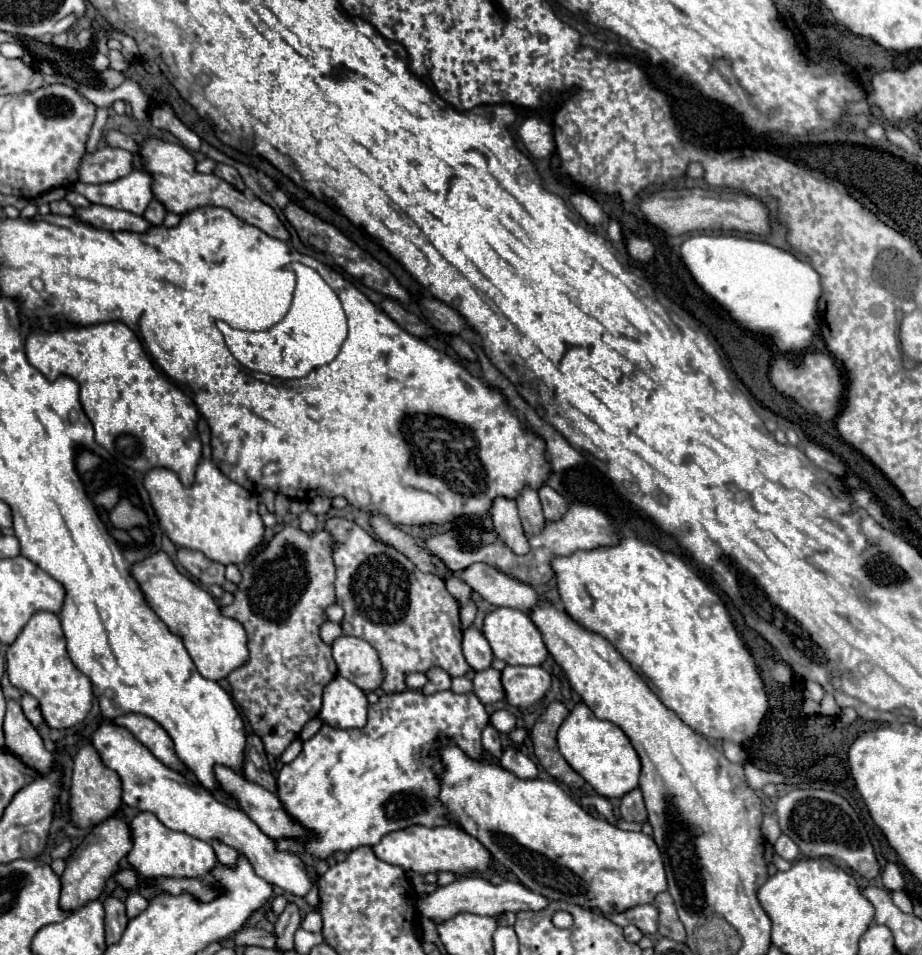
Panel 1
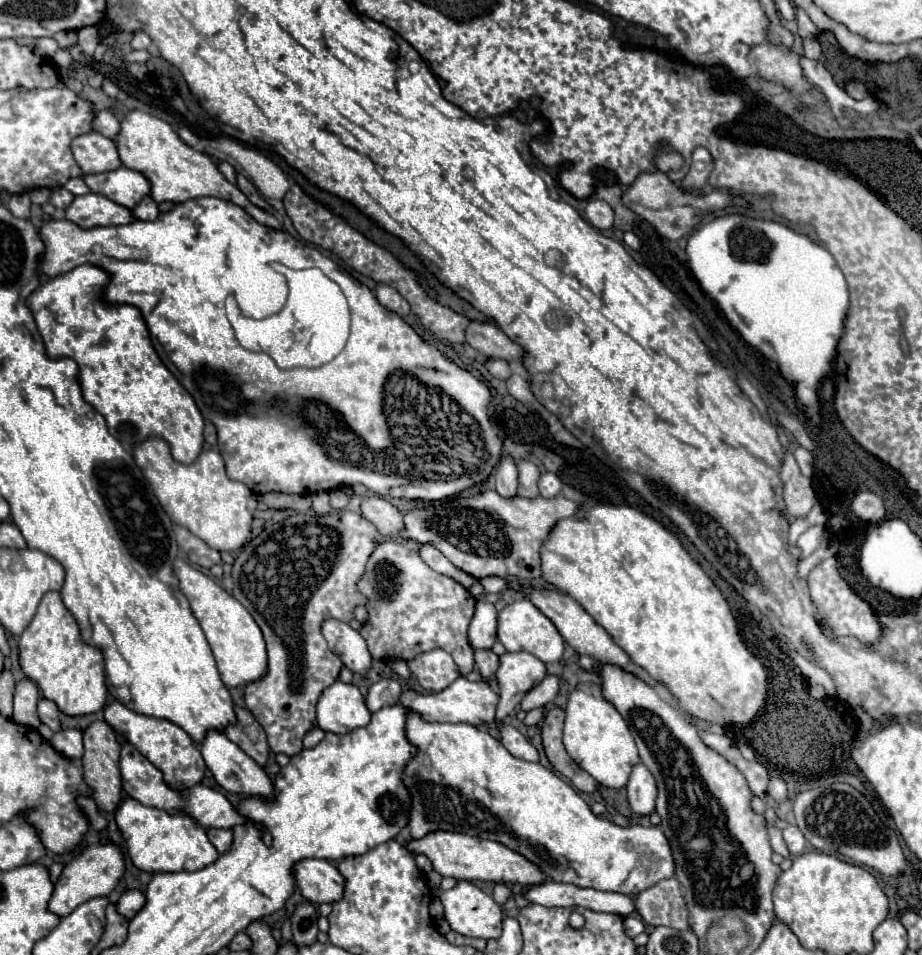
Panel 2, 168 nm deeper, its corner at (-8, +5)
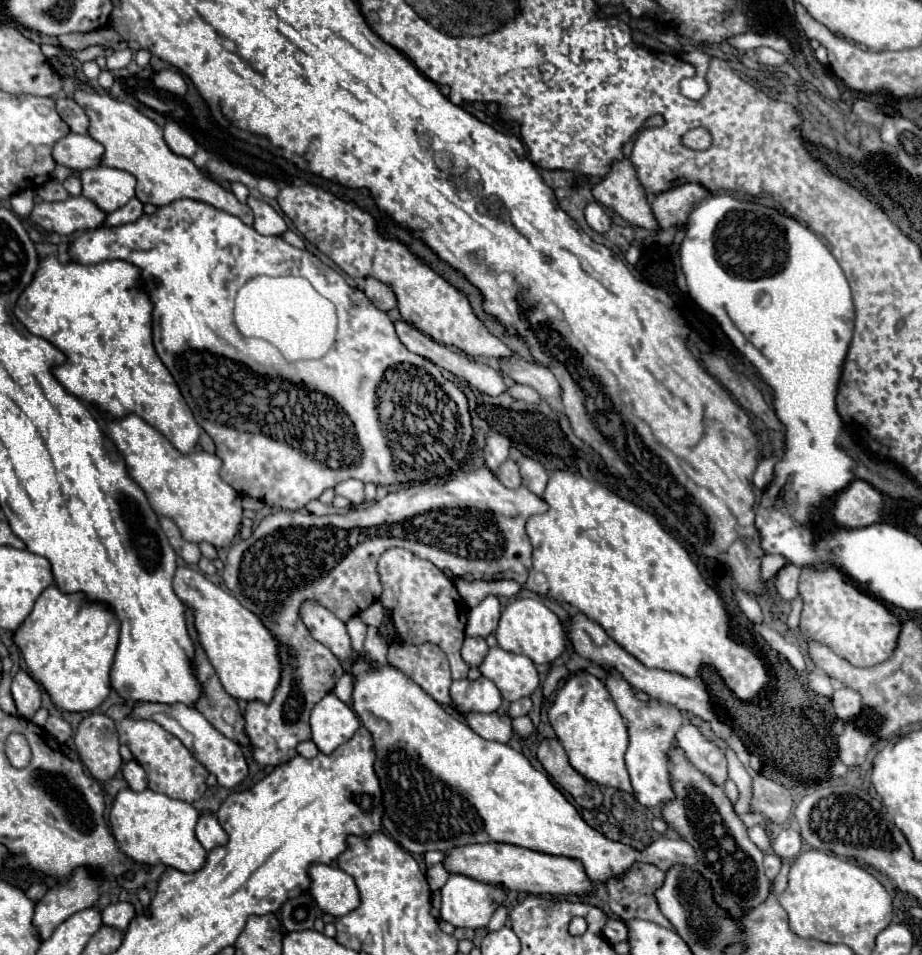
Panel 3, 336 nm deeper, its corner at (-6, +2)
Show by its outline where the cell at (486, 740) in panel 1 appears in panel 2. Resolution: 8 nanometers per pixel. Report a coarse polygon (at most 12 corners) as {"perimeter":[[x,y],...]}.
{"perimeter":[[504,653],[496,671],[502,721],[546,677],[530,653]]}

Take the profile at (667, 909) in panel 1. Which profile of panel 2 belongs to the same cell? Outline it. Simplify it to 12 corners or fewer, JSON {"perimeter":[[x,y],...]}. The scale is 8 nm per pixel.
{"perimeter":[[676,877],[634,895],[648,925],[688,929],[688,909]]}

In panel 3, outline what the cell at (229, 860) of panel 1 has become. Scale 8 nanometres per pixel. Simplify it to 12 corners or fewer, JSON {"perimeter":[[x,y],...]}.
{"perimeter":[[202,814],[196,838],[210,852],[226,844],[226,832],[212,814]]}

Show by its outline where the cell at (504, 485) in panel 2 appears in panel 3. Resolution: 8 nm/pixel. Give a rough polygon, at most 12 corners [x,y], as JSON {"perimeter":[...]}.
{"perimeter":[[498,432],[486,436],[486,466],[498,472],[508,460],[510,442]]}

